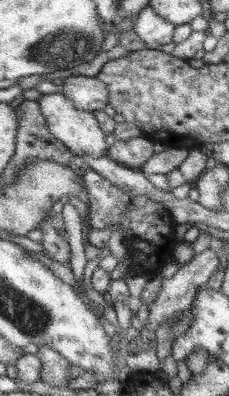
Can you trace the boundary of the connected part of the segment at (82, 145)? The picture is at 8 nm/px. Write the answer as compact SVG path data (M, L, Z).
M62 92L41 94L38 102L42 104L47 126L72 153L100 157L101 152L108 150L105 133L93 113L75 108Z

